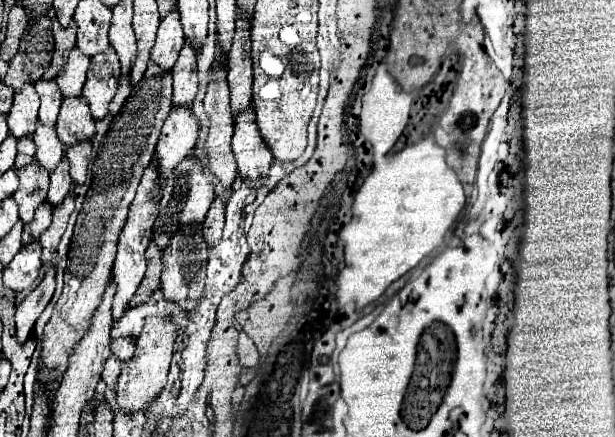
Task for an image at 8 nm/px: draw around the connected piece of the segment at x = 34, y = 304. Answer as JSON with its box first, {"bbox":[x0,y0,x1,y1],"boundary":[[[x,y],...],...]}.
{"bbox":[16,265,56,341],"boundary":[[[50,265],[44,279],[40,281],[40,285],[16,307],[16,329],[18,329],[20,341],[28,339],[36,319],[40,317],[40,313],[52,299],[54,289],[56,289],[56,269],[54,269],[54,265]]]}

